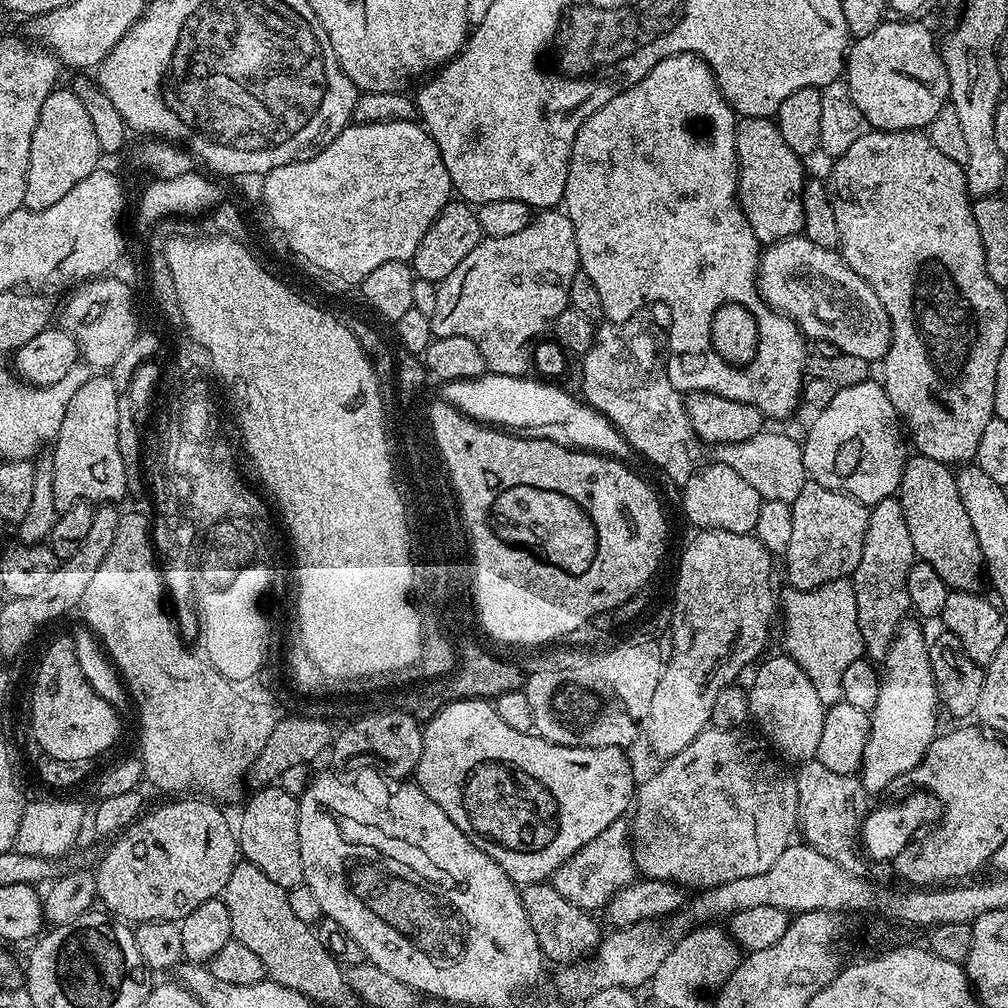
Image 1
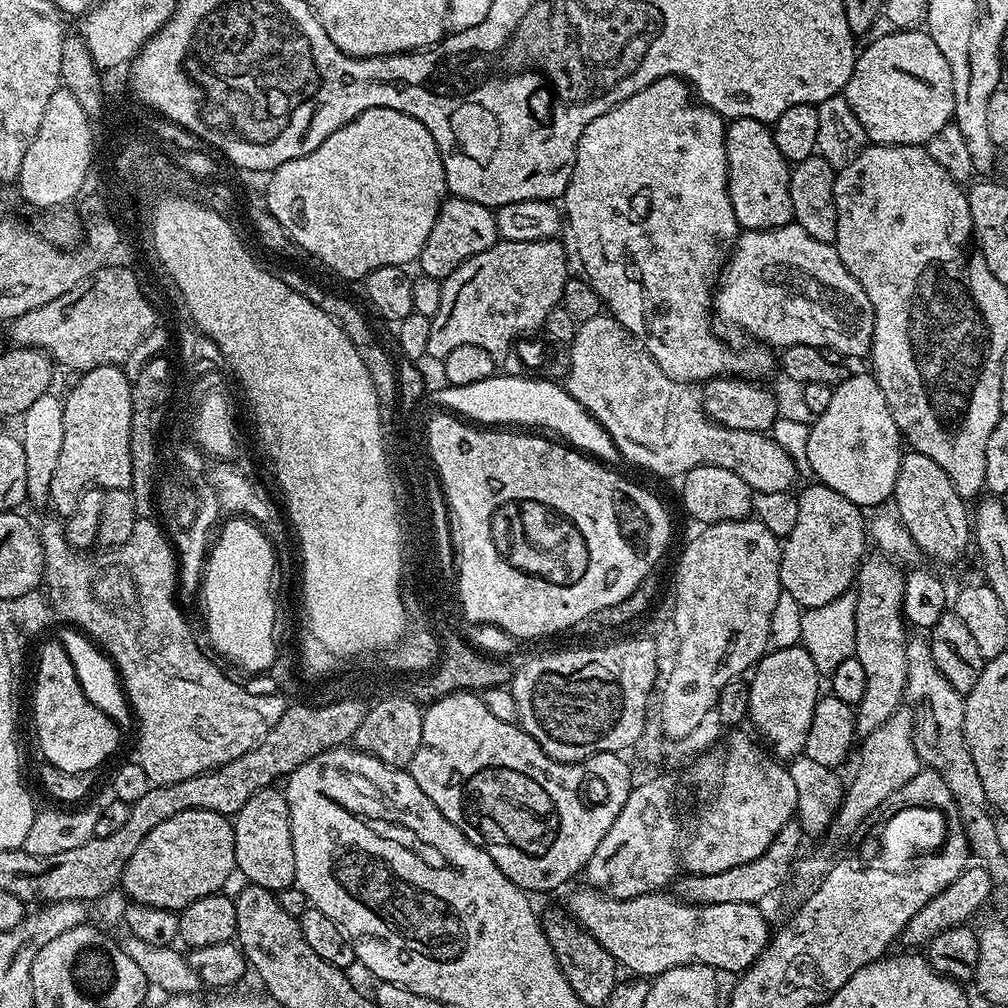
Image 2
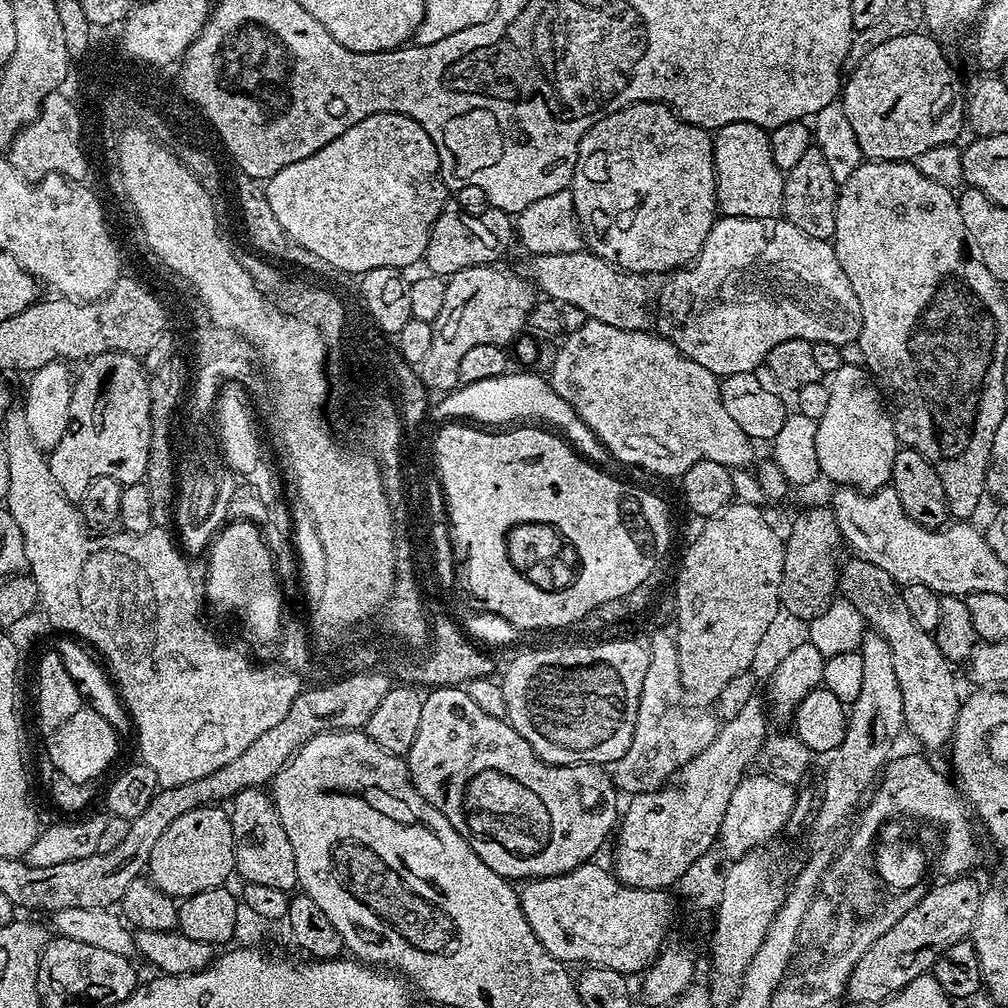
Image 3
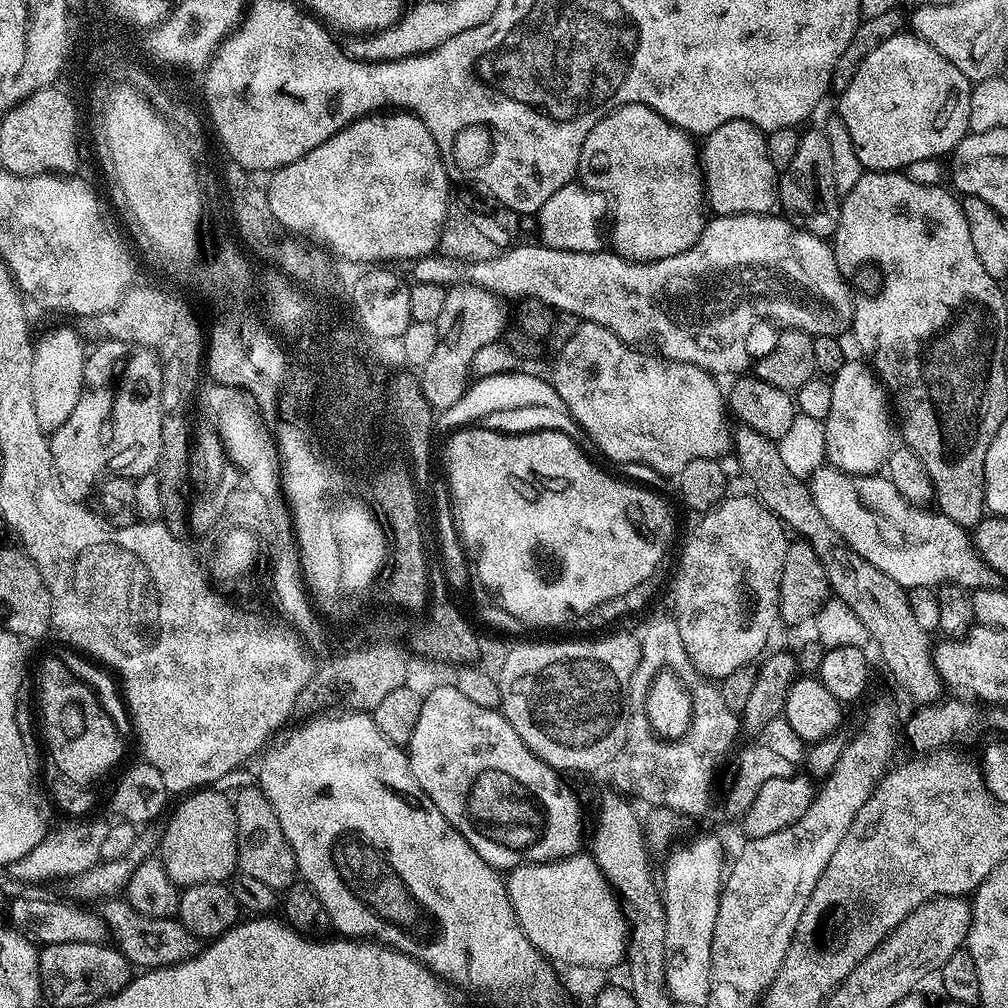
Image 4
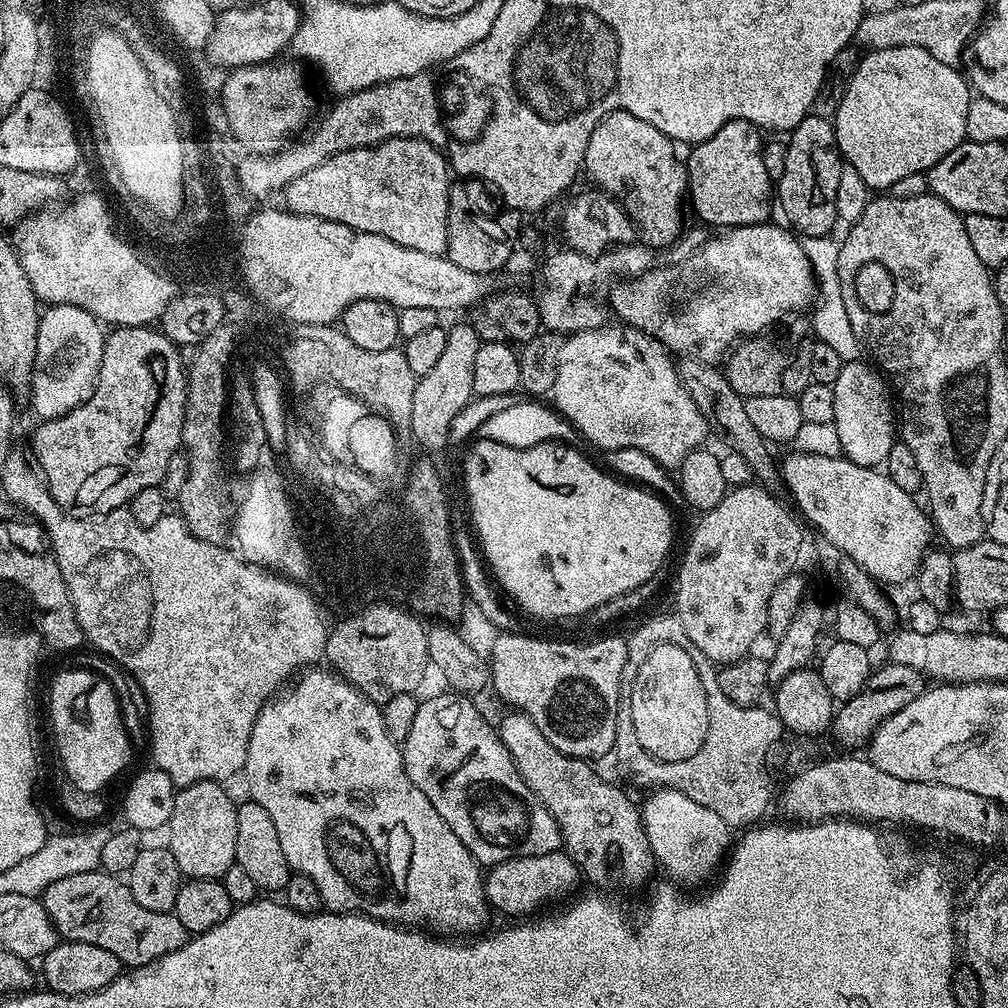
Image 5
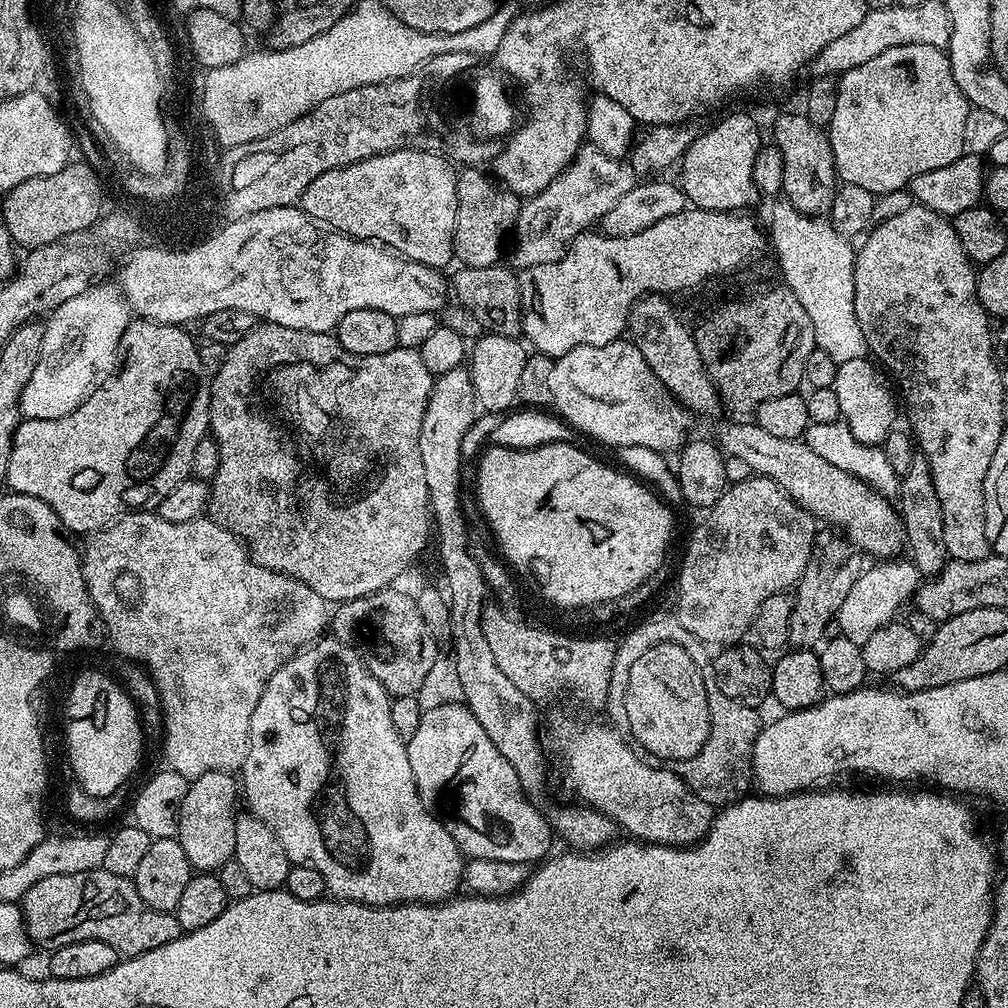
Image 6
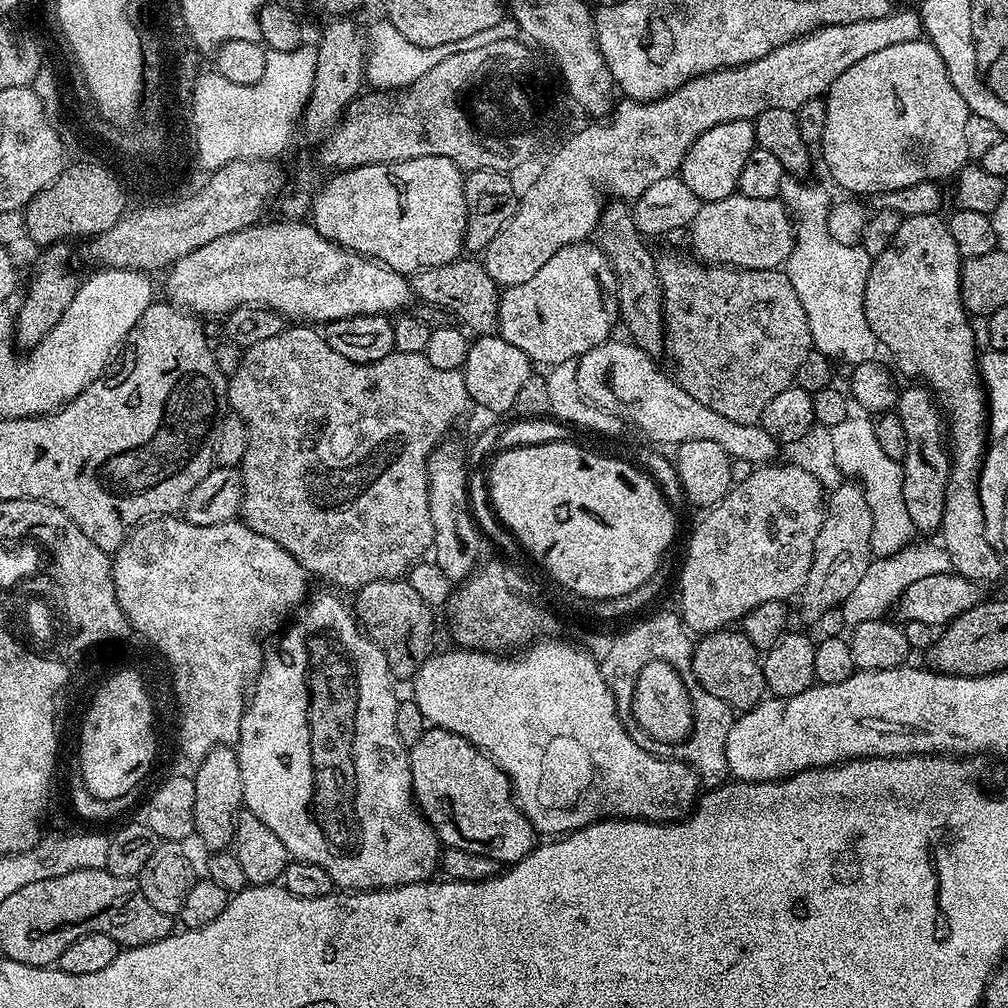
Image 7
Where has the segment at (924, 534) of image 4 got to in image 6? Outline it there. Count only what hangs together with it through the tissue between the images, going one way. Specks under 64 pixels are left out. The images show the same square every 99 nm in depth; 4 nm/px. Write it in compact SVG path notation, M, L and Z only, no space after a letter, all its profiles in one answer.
M748 422L748 424L724 424L720 429L717 430L716 436L714 435L715 443L718 445L721 452L724 453L725 457L737 460L740 464L745 464L748 467L747 471L749 473L758 475L758 476L768 476L770 477L775 484L778 485L782 491L789 496L790 499L796 501L797 504L800 505L801 508L805 508L808 513L812 515L817 521L823 522L825 520L825 525L831 526L833 529L839 530L843 535L848 537L848 540L854 547L857 548L861 553L867 554L869 552L870 555L876 556L872 558L896 558L901 555L905 551L906 548L906 537L904 534L904 524L900 520L900 514L897 508L897 505L893 503L891 499L887 496L880 496L875 492L874 489L869 488L867 484L864 484L860 481L858 476L851 476L850 474L846 474L846 470L838 470L838 466L830 466L830 462L825 462L822 457L818 454L814 454L814 450L810 450L810 446L805 444L803 439L791 440L790 438L774 438L774 434L770 434L767 430L762 430L758 427L754 422Z

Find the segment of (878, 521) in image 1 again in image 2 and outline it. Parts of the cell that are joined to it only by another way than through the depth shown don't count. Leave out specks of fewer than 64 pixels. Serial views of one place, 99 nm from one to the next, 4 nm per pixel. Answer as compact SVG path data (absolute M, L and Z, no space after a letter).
M884 554L875 555L869 555L861 563L854 581L856 593L854 655L866 670L866 690L862 693L862 702L854 708L856 731L860 734L878 730L878 726L882 726L886 718L899 711L905 701L906 646L910 639L902 606L905 569Z

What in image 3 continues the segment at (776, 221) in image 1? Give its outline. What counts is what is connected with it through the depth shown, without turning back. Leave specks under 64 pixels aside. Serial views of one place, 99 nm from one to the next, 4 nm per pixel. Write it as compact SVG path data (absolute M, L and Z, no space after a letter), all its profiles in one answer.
M730 122L715 129L712 138L714 170L716 171L716 207L724 216L746 218L777 218L784 210L784 178L778 162L774 162L774 150L770 150L769 129L754 122Z

